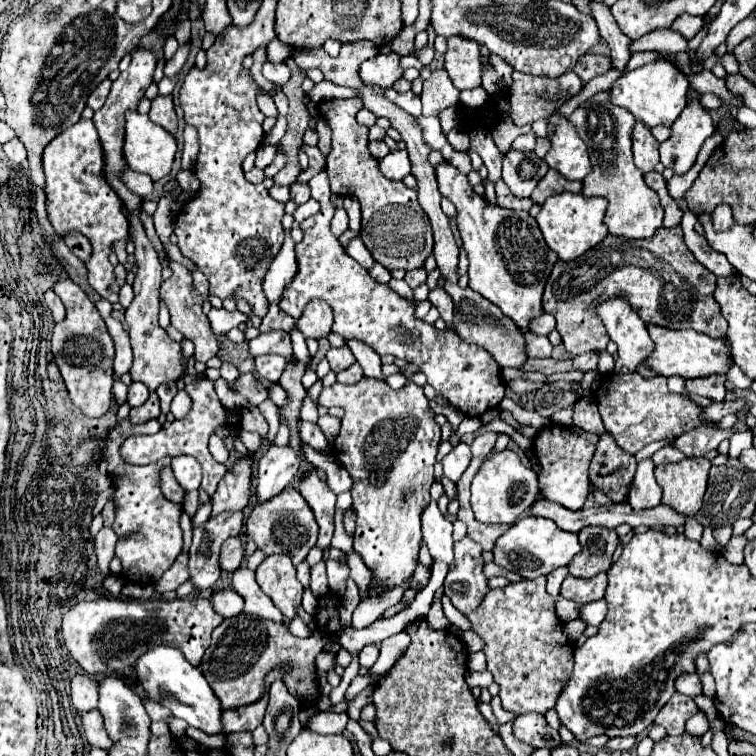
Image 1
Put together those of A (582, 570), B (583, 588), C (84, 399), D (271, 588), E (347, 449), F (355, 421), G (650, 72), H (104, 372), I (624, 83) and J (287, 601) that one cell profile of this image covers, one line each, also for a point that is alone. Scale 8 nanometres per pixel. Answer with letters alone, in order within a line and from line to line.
A
B
C H
D J
E F
G I

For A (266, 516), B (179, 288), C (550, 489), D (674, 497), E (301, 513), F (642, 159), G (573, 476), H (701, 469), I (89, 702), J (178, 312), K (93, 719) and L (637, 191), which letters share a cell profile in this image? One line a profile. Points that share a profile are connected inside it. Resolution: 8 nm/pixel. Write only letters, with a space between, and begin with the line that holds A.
A E
B J
C G
D H
F
I
K
L

